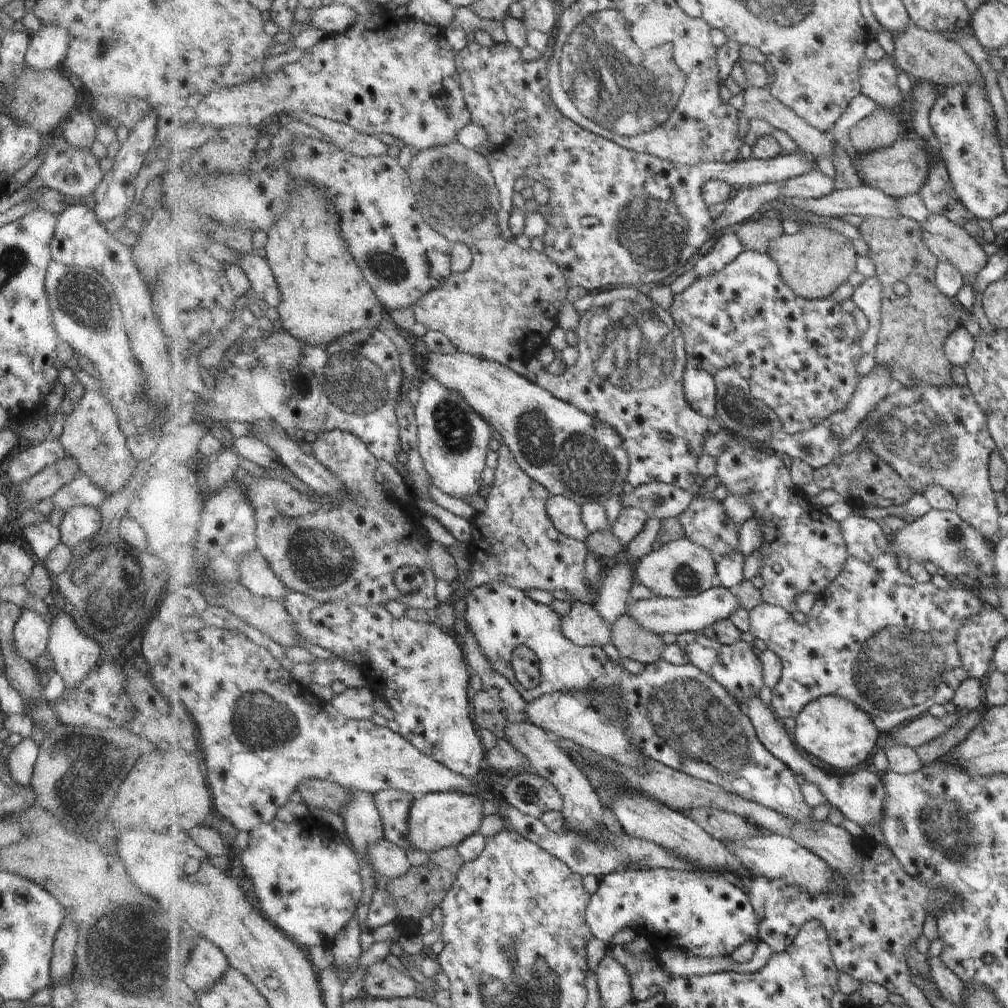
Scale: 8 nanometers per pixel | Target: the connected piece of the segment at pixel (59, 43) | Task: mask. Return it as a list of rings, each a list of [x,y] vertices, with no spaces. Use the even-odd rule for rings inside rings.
[[[40,25],[29,37],[24,64],[37,70],[60,70],[70,39],[66,28]]]

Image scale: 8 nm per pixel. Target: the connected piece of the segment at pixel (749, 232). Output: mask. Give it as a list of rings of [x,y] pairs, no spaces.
[[[775,214],[763,218],[749,219],[737,226],[736,233],[747,251],[767,253],[770,242],[783,235],[781,220]]]

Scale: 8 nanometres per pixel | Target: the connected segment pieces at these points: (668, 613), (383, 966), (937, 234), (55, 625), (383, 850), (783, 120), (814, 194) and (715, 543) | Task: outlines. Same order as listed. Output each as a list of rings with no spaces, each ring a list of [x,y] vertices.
[[[716,585],[701,594],[684,599],[672,599],[656,596],[651,599],[632,601],[628,607],[628,615],[632,616],[643,628],[655,634],[667,634],[667,632],[680,635],[688,632],[703,632],[704,628],[713,626],[717,621],[731,619],[741,608],[740,600],[731,589]]]
[[[379,961],[367,969],[364,990],[380,999],[402,999],[417,996],[417,981],[409,974],[396,970],[385,961]]]
[[[931,212],[921,224],[924,241],[939,262],[952,262],[962,275],[975,274],[985,266],[987,249],[981,248],[969,231],[946,216]]]
[[[59,609],[48,628],[46,651],[52,658],[54,672],[63,679],[65,691],[72,691],[103,653],[101,645],[78,630],[73,622],[68,613]]]
[[[387,838],[370,846],[368,857],[371,859],[373,870],[379,871],[387,879],[405,876],[412,867],[409,865],[406,849],[397,846]]]
[[[747,85],[743,90],[745,103],[740,110],[751,119],[768,120],[775,129],[784,130],[805,153],[812,154],[818,161],[821,157],[833,156],[831,135],[811,126],[792,108],[775,98],[769,89]]]
[[[819,167],[809,173],[793,177],[786,182],[781,197],[820,199],[835,191],[835,180],[828,177]]]
[[[702,486],[694,496],[689,510],[684,512],[679,520],[685,529],[686,537],[709,549],[709,552],[712,552],[715,558],[740,552],[741,527],[733,519],[730,519],[723,501],[717,500],[712,492],[703,490]]]

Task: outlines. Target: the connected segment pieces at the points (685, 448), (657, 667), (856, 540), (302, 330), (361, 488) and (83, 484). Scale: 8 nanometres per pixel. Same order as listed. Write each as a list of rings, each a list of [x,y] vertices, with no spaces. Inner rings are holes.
[[[636,287],[612,288],[593,295],[588,311],[579,312],[580,320],[574,331],[578,337],[577,348],[580,355],[578,363],[570,366],[559,376],[542,369],[535,374],[535,384],[553,393],[558,399],[571,403],[583,412],[599,418],[601,422],[617,429],[624,440],[630,463],[628,482],[623,493],[632,493],[644,484],[661,481],[690,489],[700,474],[698,464],[705,454],[705,443],[722,428],[720,420],[698,413],[687,400],[684,393],[684,376],[688,365],[686,340],[681,326],[677,324],[670,310],[653,302],[649,296],[639,292]]]
[[[504,582],[473,586],[467,592],[465,601],[467,610],[463,614],[464,621],[476,637],[479,649],[494,668],[507,677],[513,688],[523,695],[527,703],[554,692],[577,691],[583,693],[584,699],[593,704],[590,701],[591,692],[609,692],[615,706],[622,704],[629,710],[624,720],[627,736],[631,738],[633,745],[641,748],[640,751],[649,760],[662,762],[695,778],[722,786],[730,793],[773,809],[796,823],[802,821],[808,823],[814,820],[813,808],[805,802],[801,790],[801,780],[789,766],[765,748],[745,708],[742,708],[716,678],[709,676],[698,666],[693,663],[674,665],[661,658],[655,664],[646,665],[642,673],[630,674],[621,667],[621,664],[607,656],[603,647],[584,647],[569,640],[564,633],[562,617],[559,618],[559,614],[554,613],[553,608],[529,598],[523,589]],[[520,646],[533,649],[540,658],[542,683],[538,687],[526,689],[517,680],[511,663],[513,650]]]
[[[850,515],[840,523],[850,555],[844,564],[844,571],[835,579],[835,582],[829,585],[829,588],[823,594],[817,596],[812,609],[807,614],[808,621],[805,624],[797,624],[793,620],[791,613],[787,612],[783,607],[768,605],[762,602],[750,611],[750,634],[755,638],[765,641],[768,648],[776,652],[777,656],[781,659],[782,675],[780,681],[771,689],[771,708],[779,719],[793,718],[795,720],[809,703],[825,695],[838,694],[857,704],[857,706],[864,707],[864,711],[871,717],[871,720],[876,724],[881,734],[885,734],[891,732],[893,728],[900,728],[903,724],[908,724],[910,721],[928,713],[931,706],[935,706],[935,704],[947,704],[947,702],[951,702],[955,698],[956,690],[965,679],[969,678],[961,664],[960,644],[958,643],[960,628],[962,622],[974,617],[985,608],[985,605],[965,586],[962,588],[949,587],[948,589],[939,589],[935,584],[921,583],[915,580],[908,572],[904,573],[899,568],[897,556],[892,555],[892,548],[885,532],[883,532],[883,528],[877,524],[876,520],[864,516],[857,517]]]
[[[296,185],[288,211],[267,232],[266,259],[281,289],[281,304],[276,308],[283,330],[310,345],[323,347],[353,331],[378,329],[387,320],[384,305],[364,277],[340,232],[340,214],[328,200],[327,192],[313,185]]]
[[[335,429],[317,435],[312,446],[312,454],[339,479],[346,487],[342,497],[322,495],[315,490],[312,495],[299,492],[289,482],[254,477],[243,468],[236,470],[237,479],[250,496],[257,515],[257,549],[270,562],[271,568],[284,582],[289,590],[314,598],[322,603],[343,602],[363,606],[384,607],[396,600],[411,608],[437,608],[439,600],[435,596],[437,575],[429,562],[428,548],[431,541],[420,541],[417,522],[404,511],[403,504],[388,491],[386,484],[375,480],[373,472],[377,472],[377,457],[357,435]],[[404,566],[416,566],[425,575],[426,583],[421,590],[413,594],[403,594],[397,588],[394,576]]]
[[[77,473],[50,496],[49,502],[63,510],[79,505],[97,508],[105,497],[102,490],[88,476]]]

